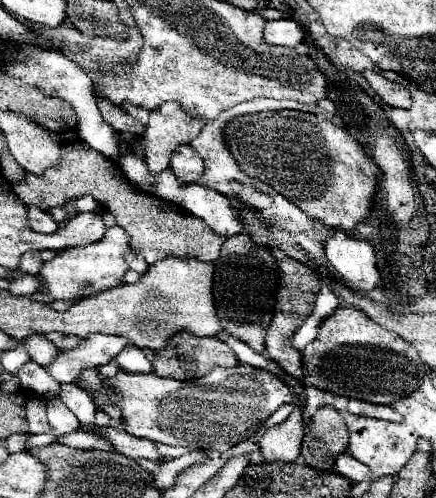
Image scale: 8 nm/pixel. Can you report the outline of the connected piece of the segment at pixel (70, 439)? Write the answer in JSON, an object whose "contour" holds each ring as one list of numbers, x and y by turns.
{"contour":[[77,430,77,432,73,432,73,434,67,434,67,436,63,436,63,438,59,438,57,442,61,442,61,444,67,444,67,446,73,446,73,448,87,448,89,450,89,444,91,444,91,440,93,440,93,444,95,444,95,440,101,440,97,434,93,434,93,432,85,432,85,430]]}

